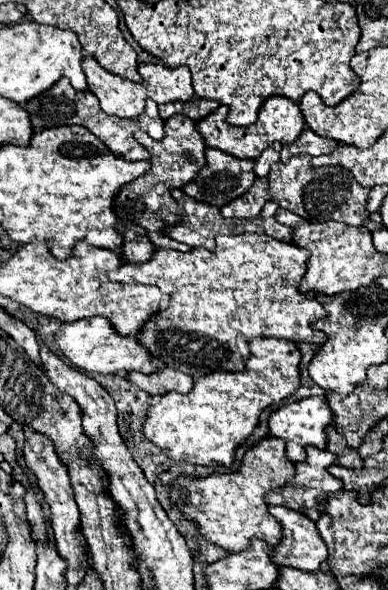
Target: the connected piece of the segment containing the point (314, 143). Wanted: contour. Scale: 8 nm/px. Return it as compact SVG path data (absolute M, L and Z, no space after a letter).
M305 127L305 129L301 131L301 135L295 139L295 143L291 143L291 147L289 147L289 145L283 147L283 155L285 155L285 161L293 155L291 151L307 153L307 155L311 155L311 157L329 155L337 145L339 145L339 143L337 143L335 139L331 139L331 137L321 137L321 135L317 135L315 131L311 131L309 127Z

